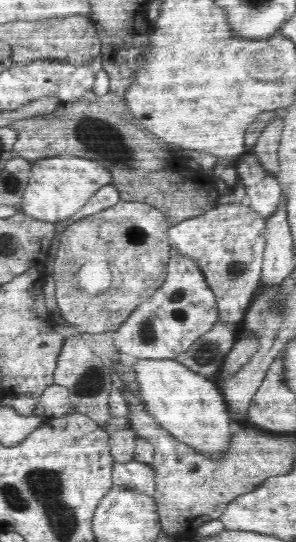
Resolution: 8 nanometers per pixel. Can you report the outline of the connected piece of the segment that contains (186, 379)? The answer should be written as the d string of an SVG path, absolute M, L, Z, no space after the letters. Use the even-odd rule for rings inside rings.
M138 358L132 368L141 399L156 421L176 439L191 445L195 451L207 457L222 459L232 434L229 430L231 417L219 391L220 385L214 379L193 372L177 359Z

